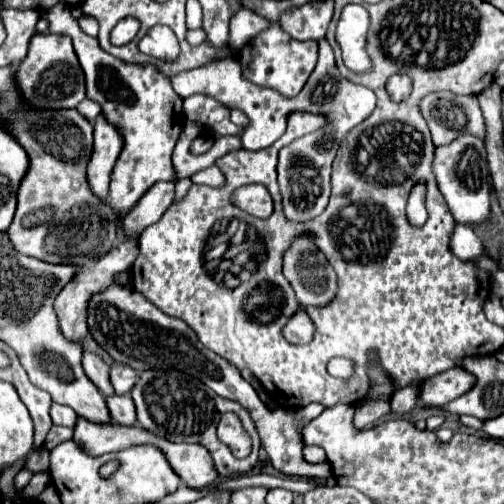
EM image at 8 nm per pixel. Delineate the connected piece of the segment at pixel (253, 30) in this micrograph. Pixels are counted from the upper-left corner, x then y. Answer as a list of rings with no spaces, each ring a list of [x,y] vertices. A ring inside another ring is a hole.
[[[240,9],[232,21],[230,21],[230,47],[240,49],[248,39],[252,39],[256,33],[264,31],[268,27],[268,21],[258,17],[250,9]]]

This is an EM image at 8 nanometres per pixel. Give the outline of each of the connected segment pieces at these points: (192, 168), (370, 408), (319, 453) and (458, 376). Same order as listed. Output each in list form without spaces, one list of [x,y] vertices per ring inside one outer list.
[[[190,121],[184,125],[182,129],[182,135],[176,143],[176,149],[174,149],[174,169],[178,173],[178,179],[182,177],[192,177],[196,171],[200,169],[206,169],[208,165],[214,165],[216,159],[200,159],[198,155],[192,153],[192,145],[190,145]]]
[[[378,401],[378,403],[364,403],[360,407],[356,407],[354,413],[354,423],[356,429],[364,429],[370,427],[374,421],[386,417],[390,413],[390,401]]]
[[[305,446],[303,449],[303,457],[312,464],[323,463],[327,461],[324,449],[319,446]]]
[[[448,369],[442,371],[434,377],[422,379],[420,381],[420,403],[426,407],[442,407],[446,403],[450,403],[452,399],[456,399],[458,395],[466,393],[472,385],[474,385],[474,375],[470,375],[464,369]]]

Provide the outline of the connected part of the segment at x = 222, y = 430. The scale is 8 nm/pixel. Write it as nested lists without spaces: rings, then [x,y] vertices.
[[[226,413],[218,425],[218,439],[230,449],[242,449],[242,423],[234,413]]]

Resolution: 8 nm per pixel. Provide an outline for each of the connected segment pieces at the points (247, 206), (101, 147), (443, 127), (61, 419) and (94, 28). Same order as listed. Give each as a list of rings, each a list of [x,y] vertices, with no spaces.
[[[246,185],[238,189],[232,197],[234,205],[244,209],[246,213],[266,219],[272,215],[272,197],[262,185]]]
[[[98,115],[94,121],[94,151],[88,163],[86,177],[92,189],[92,195],[104,203],[108,203],[110,173],[120,151],[122,151],[122,137],[118,129],[106,123],[102,115]]]
[[[452,91],[428,93],[420,101],[420,113],[428,123],[434,145],[446,145],[452,139],[456,139],[460,133],[472,133],[474,137],[480,137],[482,141],[486,137],[484,115],[480,113],[480,103],[478,103],[476,95],[458,95],[458,93],[452,93]]]
[[[52,403],[50,417],[52,417],[52,423],[54,425],[64,425],[64,427],[74,427],[74,423],[78,419],[78,415],[70,407],[58,405],[58,403]]]
[[[82,15],[82,17],[78,19],[78,23],[80,23],[80,27],[82,27],[84,33],[88,33],[88,35],[92,35],[92,37],[98,35],[98,21],[96,21],[94,17],[86,17],[86,15]]]

